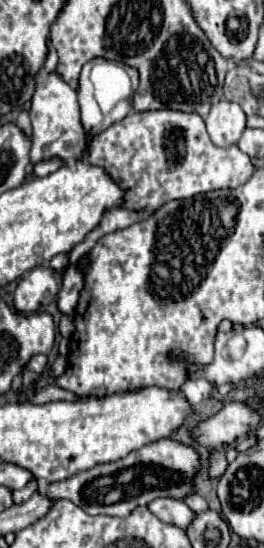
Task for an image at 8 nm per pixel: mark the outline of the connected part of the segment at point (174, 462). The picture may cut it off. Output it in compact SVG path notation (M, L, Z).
M159 439L155 443L149 443L133 453L129 453L127 457L123 457L119 461L101 463L89 471L75 473L73 477L65 479L65 481L49 483L41 495L51 501L69 499L77 507L85 509L85 513L89 513L89 515L125 517L137 505L147 505L149 501L157 499L157 497L181 499L187 493L191 493L197 465L199 465L199 455L193 447L175 443L171 439Z

